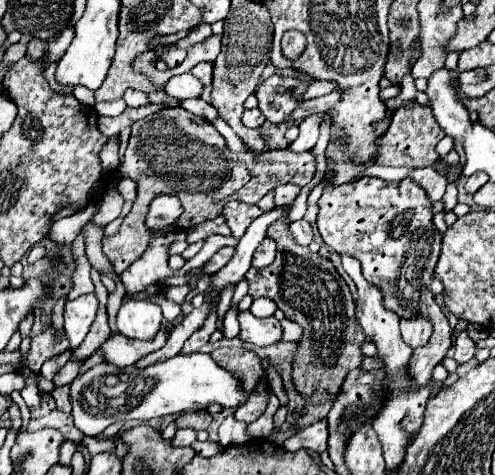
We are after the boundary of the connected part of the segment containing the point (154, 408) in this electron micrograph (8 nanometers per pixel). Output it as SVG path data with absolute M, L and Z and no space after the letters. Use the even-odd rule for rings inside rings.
M177 354L169 360L157 362L147 366L143 372L135 366L129 368L115 368L109 364L99 364L79 378L71 382L71 400L73 400L73 420L75 426L85 432L87 436L99 436L109 424L125 422L125 420L139 420L147 422L151 418L189 412L189 410L203 410L209 404L217 402L223 408L237 408L245 398L245 390L241 380L231 374L231 370L223 370L209 354ZM107 376L117 376L119 382L115 386L105 386ZM93 382L97 382L97 406L91 406L83 392Z

